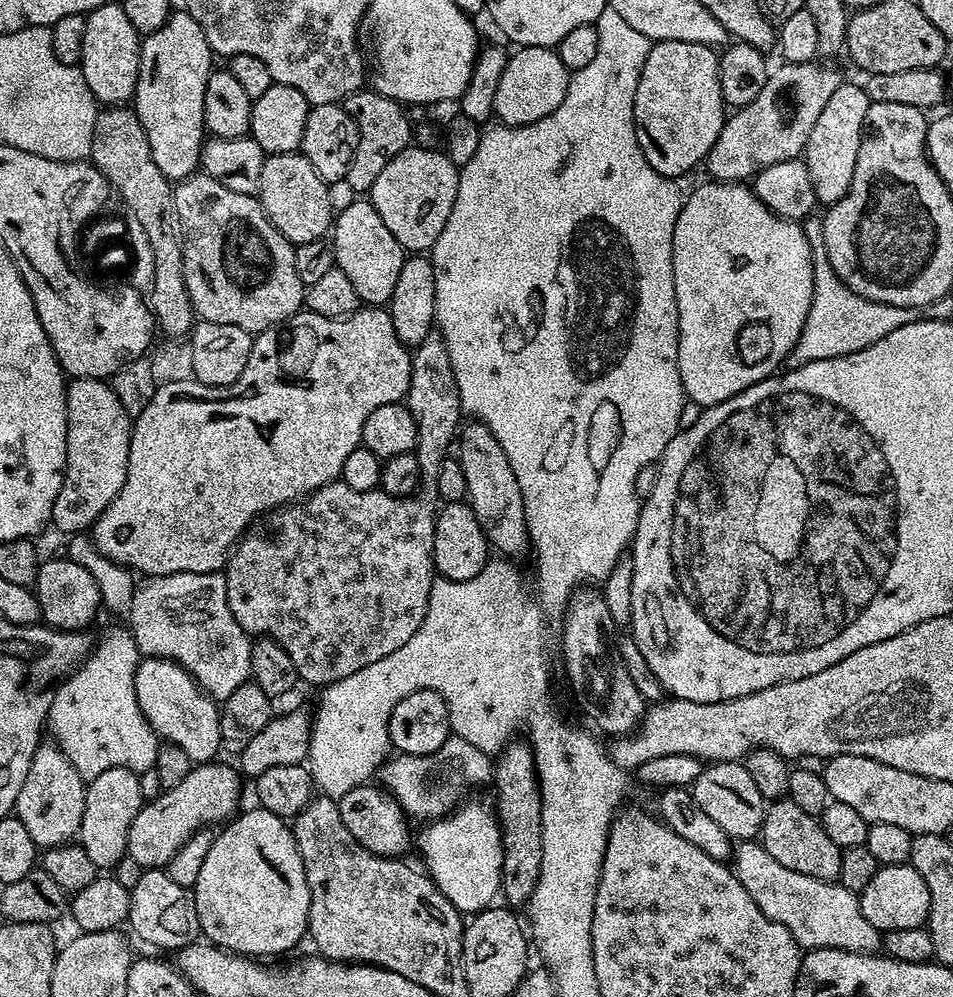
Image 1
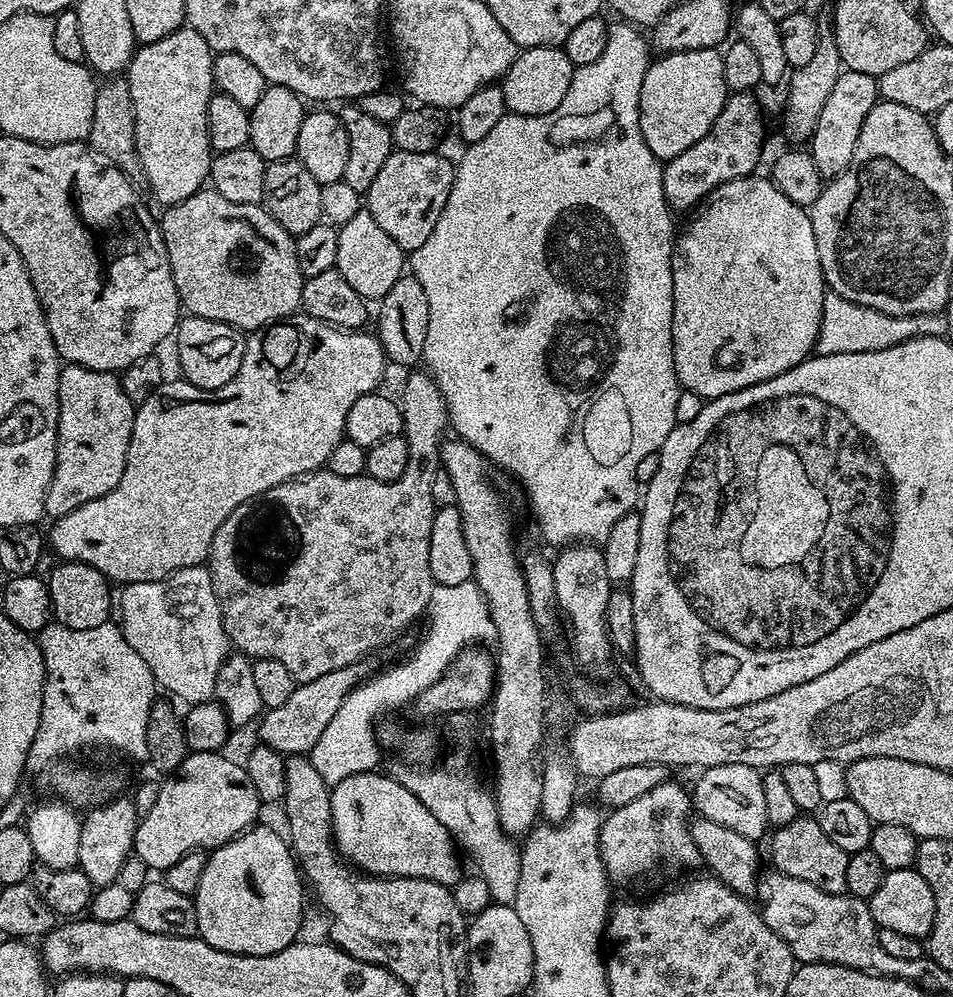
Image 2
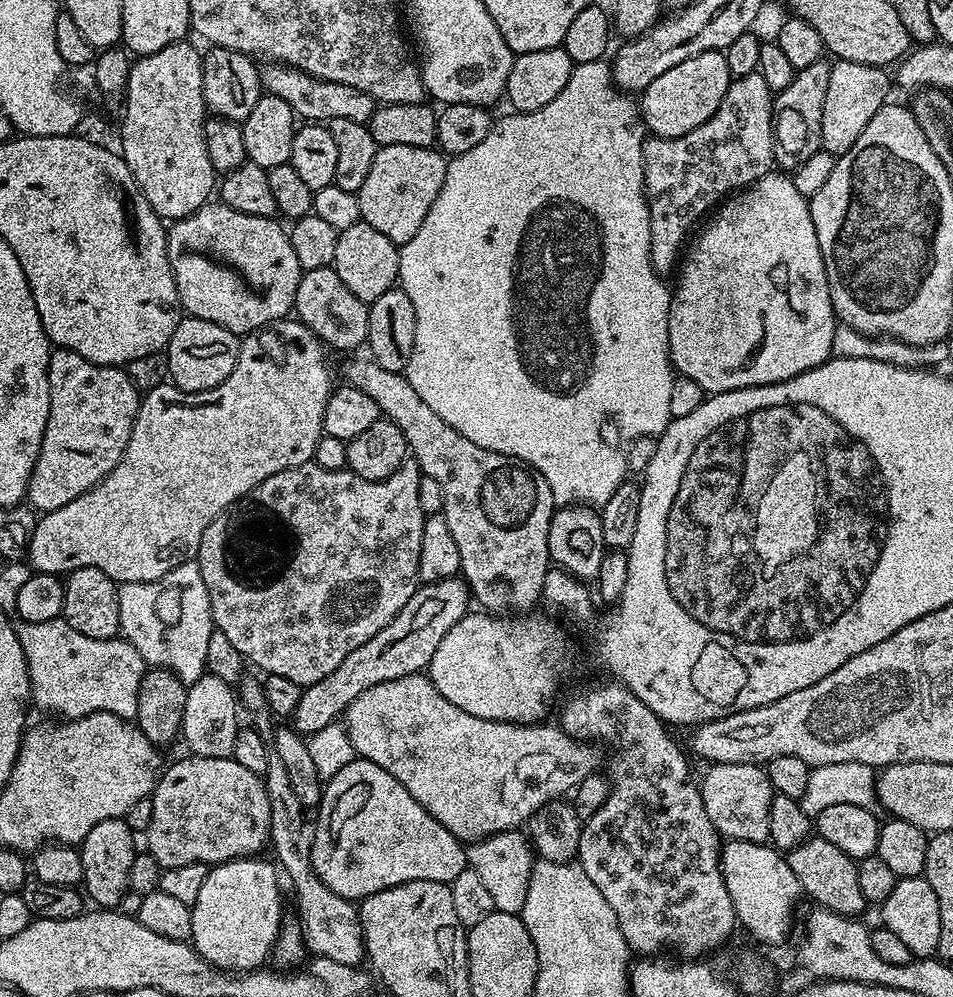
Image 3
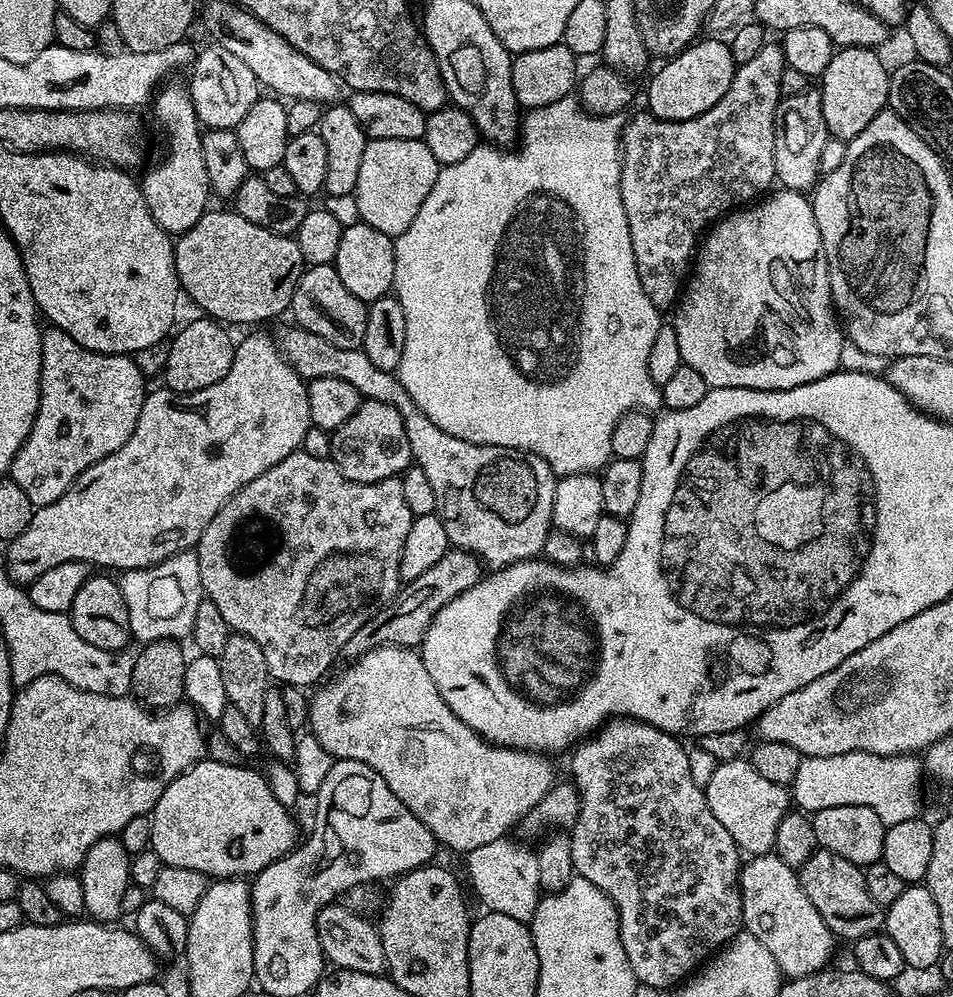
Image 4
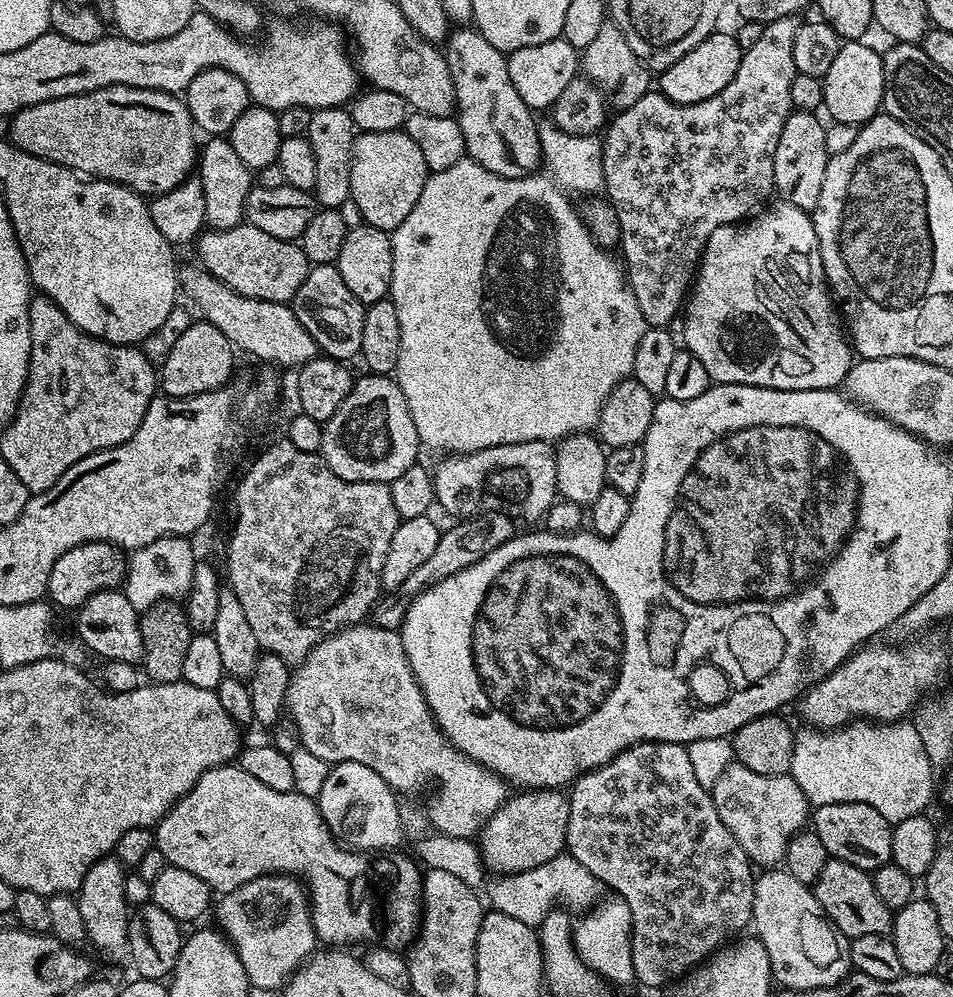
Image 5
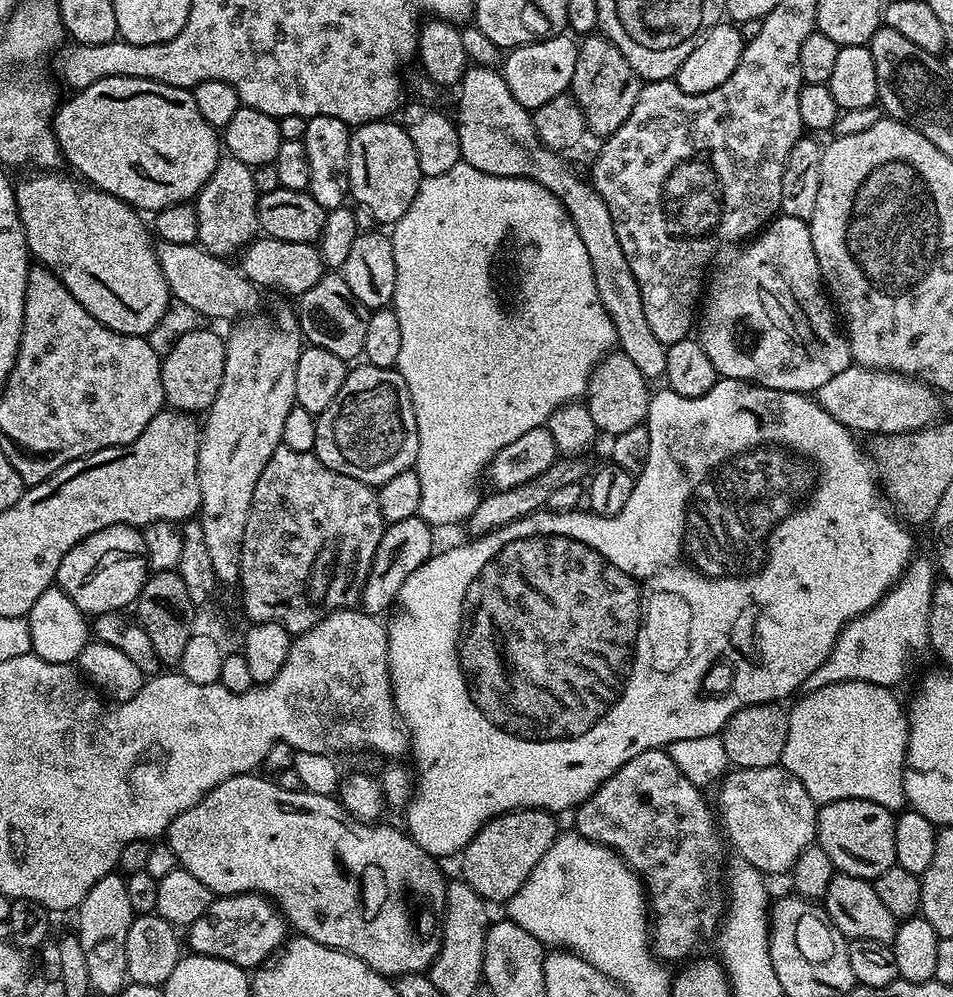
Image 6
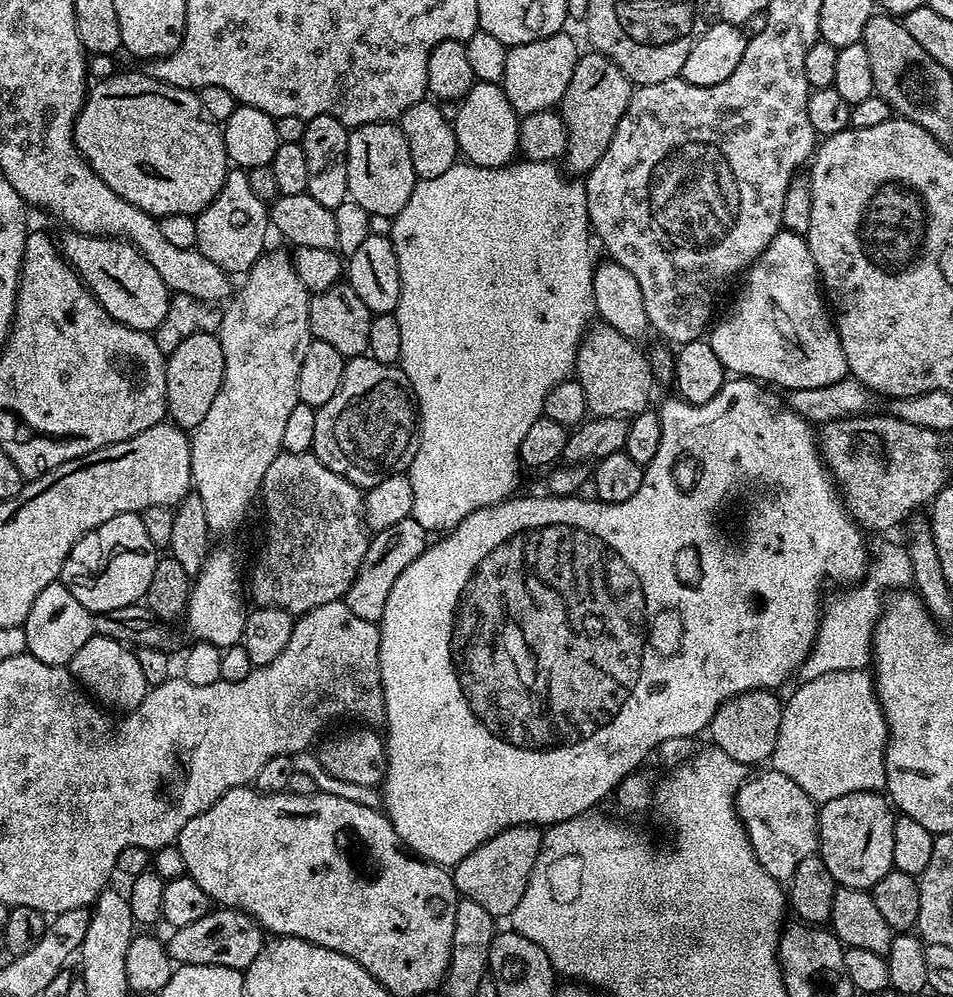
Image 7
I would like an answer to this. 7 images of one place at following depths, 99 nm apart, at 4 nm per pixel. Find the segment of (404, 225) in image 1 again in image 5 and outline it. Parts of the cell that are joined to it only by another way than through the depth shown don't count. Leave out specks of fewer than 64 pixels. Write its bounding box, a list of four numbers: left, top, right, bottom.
[350,132,429,234]

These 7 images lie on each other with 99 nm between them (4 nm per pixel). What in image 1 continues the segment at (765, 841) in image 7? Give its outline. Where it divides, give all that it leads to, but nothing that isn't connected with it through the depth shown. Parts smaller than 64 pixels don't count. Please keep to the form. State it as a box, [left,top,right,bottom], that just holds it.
[690,762,766,842]

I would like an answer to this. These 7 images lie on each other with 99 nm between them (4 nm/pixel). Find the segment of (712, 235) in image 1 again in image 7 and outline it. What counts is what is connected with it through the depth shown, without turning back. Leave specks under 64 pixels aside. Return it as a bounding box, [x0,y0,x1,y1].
[710,230,849,390]

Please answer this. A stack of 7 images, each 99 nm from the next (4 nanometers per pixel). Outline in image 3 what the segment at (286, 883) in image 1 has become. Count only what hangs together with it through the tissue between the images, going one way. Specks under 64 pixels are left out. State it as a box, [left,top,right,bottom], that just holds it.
[190,858,282,972]

